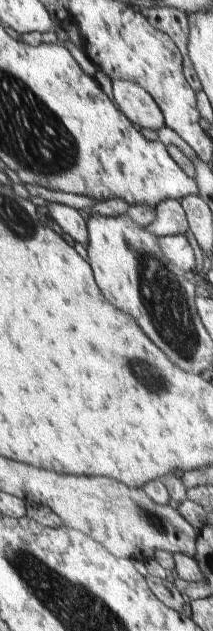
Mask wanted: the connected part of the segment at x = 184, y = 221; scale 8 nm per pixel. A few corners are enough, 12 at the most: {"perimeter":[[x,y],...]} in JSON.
{"perimeter":[[181,202],[157,207],[149,230],[158,237],[190,234]]}

